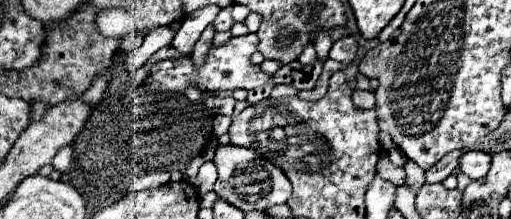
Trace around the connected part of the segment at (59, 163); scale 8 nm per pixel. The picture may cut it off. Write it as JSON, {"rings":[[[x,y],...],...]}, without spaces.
{"rings":[[[65,146],[61,148],[55,158],[53,158],[53,168],[59,170],[59,172],[69,172],[71,170],[71,146]]]}

